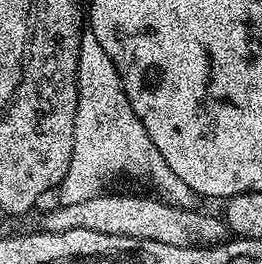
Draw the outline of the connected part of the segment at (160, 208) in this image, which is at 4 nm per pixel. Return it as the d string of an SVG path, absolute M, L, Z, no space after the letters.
M108 193L81 200L77 204L61 205L55 211L42 215L42 232L69 232L85 230L133 239L156 240L174 247L218 245L229 234L227 223L218 215L199 212L197 208L172 206L162 199L150 196L109 196Z

